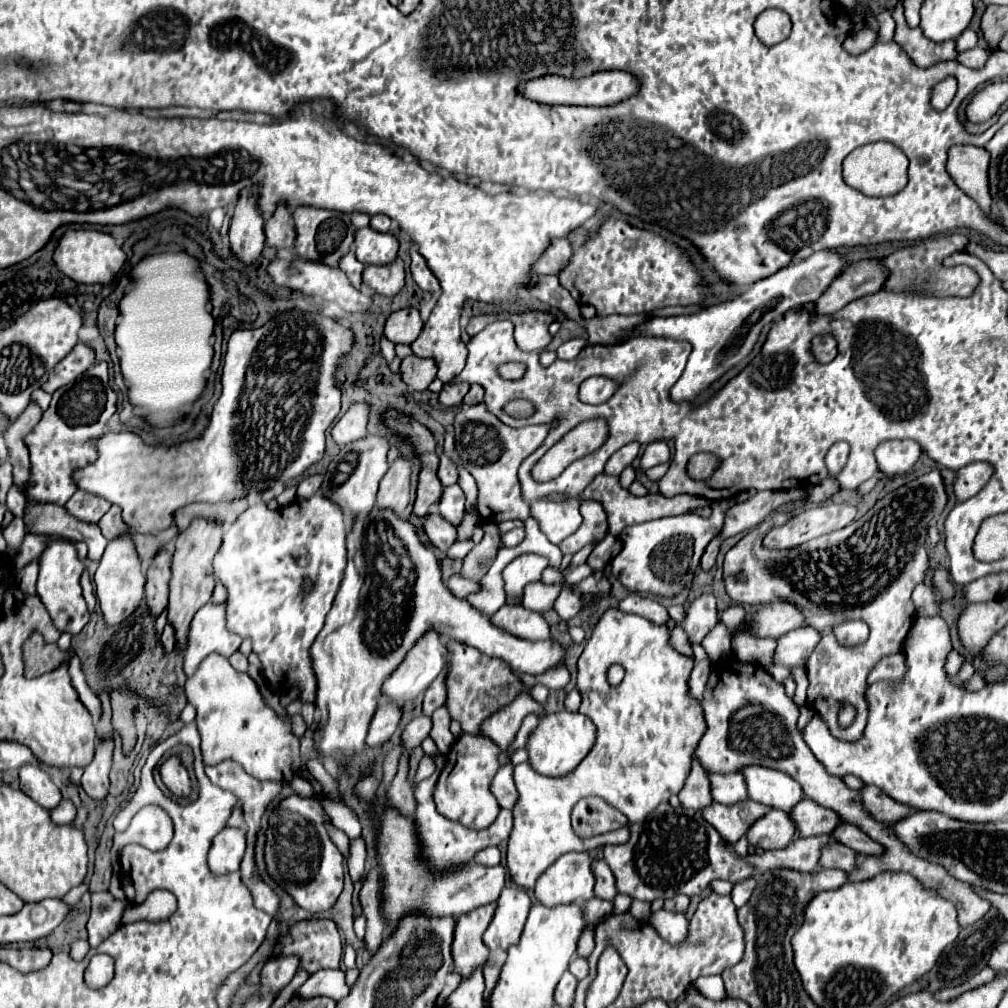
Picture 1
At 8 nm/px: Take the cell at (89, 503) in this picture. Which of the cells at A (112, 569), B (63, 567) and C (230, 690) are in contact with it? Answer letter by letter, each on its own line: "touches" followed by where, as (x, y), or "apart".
A: apart
B: apart
C: apart

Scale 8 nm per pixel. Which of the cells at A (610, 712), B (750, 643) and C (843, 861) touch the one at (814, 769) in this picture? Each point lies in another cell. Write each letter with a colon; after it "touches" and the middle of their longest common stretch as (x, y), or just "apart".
A: touches (705, 726)
B: touches (748, 661)
C: touches (857, 867)

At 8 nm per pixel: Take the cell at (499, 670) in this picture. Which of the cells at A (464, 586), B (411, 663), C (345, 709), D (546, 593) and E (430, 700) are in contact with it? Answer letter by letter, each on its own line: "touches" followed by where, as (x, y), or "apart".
A: apart
B: touches (449, 654)
C: touches (487, 655)
D: apart
E: touches (446, 684)

